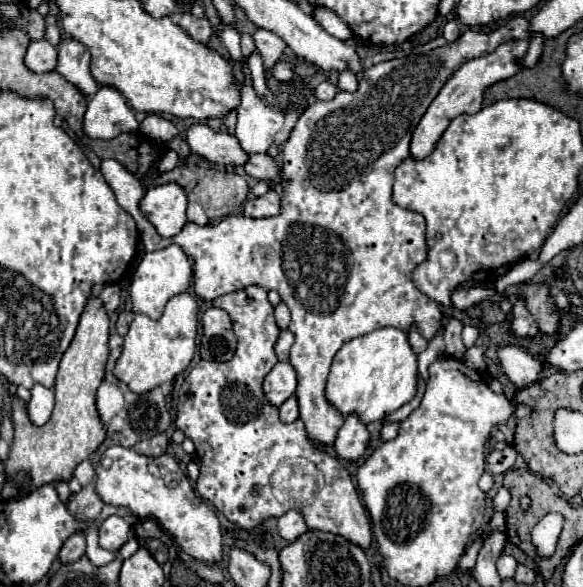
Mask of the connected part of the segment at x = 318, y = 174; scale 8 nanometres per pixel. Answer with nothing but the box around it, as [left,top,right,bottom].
[102,16,544,446]

